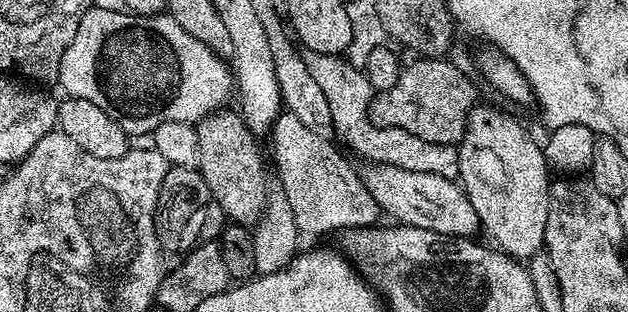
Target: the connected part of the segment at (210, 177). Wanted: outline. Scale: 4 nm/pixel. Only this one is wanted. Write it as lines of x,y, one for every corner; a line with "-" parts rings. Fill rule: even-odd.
222,108
214,113
209,114
206,118
201,119
200,122
196,123
197,128
197,143
199,144
199,156
197,157
196,169
201,171
203,180
207,184
207,188
211,192
213,197
213,202
215,203
216,209
217,206
226,214
228,221
230,223
237,223
243,227
252,227
256,223
257,219
260,218
262,212
265,211
265,204
267,201
267,189
265,190
265,166
267,170
267,162
261,159
261,154
257,151
257,142
255,139
254,131
251,131
247,128
247,124
244,120
241,119
240,113
236,109
229,110
230,108

